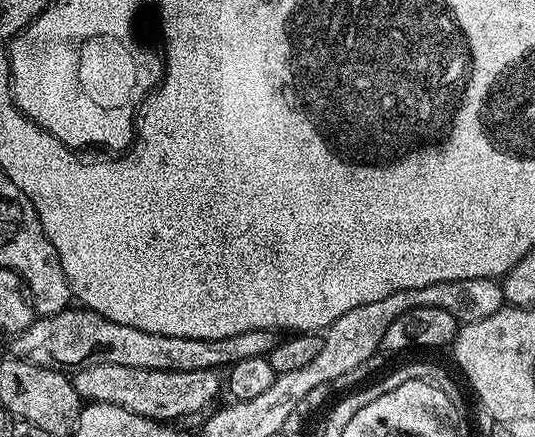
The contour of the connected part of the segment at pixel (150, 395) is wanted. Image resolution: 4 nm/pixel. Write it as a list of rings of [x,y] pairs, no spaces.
[[[97,363],[75,370],[72,382],[79,399],[92,403],[120,405],[137,415],[159,421],[176,421],[180,415],[190,415],[201,407],[209,408],[218,390],[223,390],[224,379],[218,371],[176,373],[156,369],[128,369],[128,365]]]

